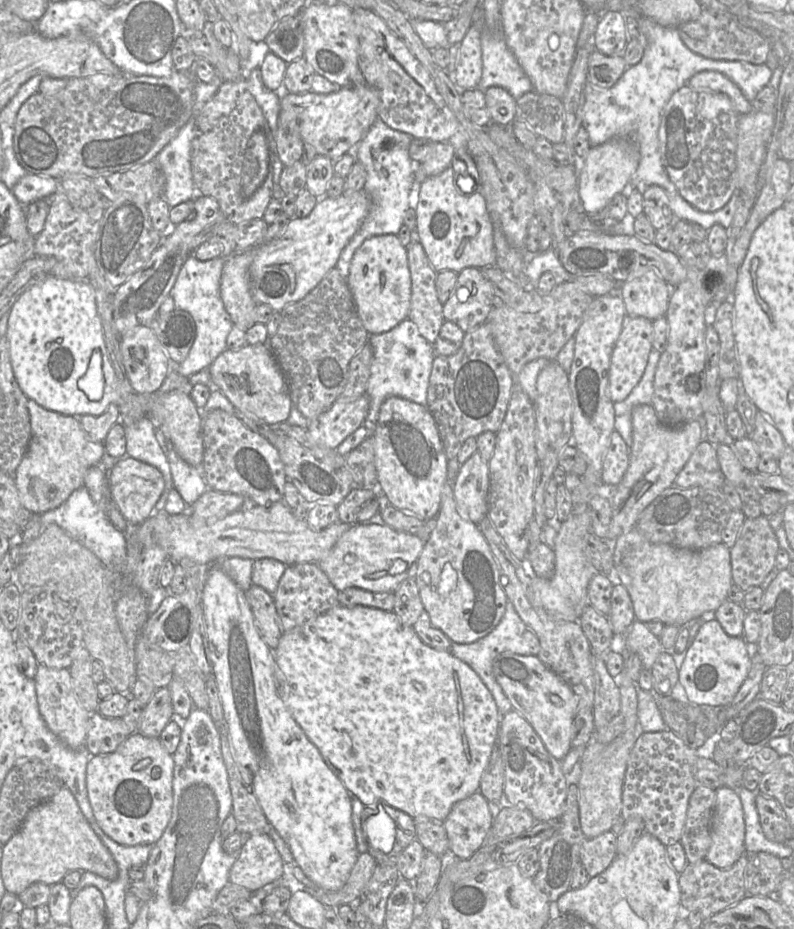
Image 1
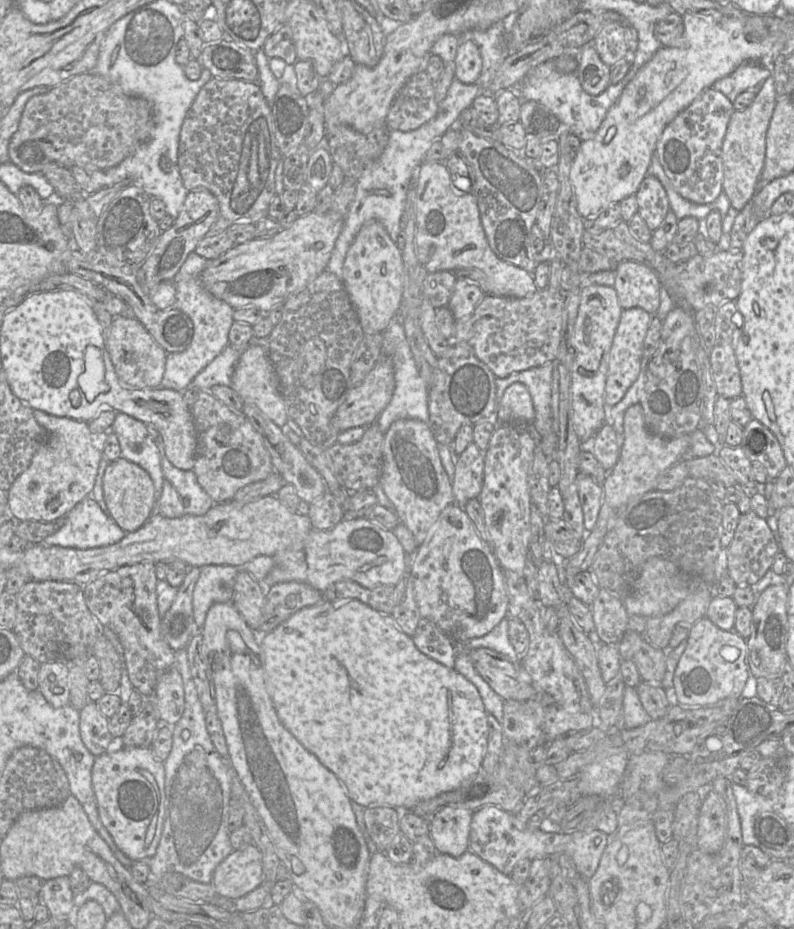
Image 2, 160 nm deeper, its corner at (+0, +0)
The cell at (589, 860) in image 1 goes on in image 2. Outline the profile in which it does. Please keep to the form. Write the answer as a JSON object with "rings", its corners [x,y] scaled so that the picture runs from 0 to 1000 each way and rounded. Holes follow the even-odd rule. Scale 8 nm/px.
{"rings":[[[610,868],[598,872],[592,888],[591,915],[636,942],[644,942],[649,931],[657,925],[671,927],[676,924],[702,924],[704,919],[718,921],[729,942],[738,946],[743,946],[752,938],[767,906],[767,899],[753,892],[720,897],[691,897],[680,892],[654,893],[647,888],[646,881],[647,876],[625,868]]]}

